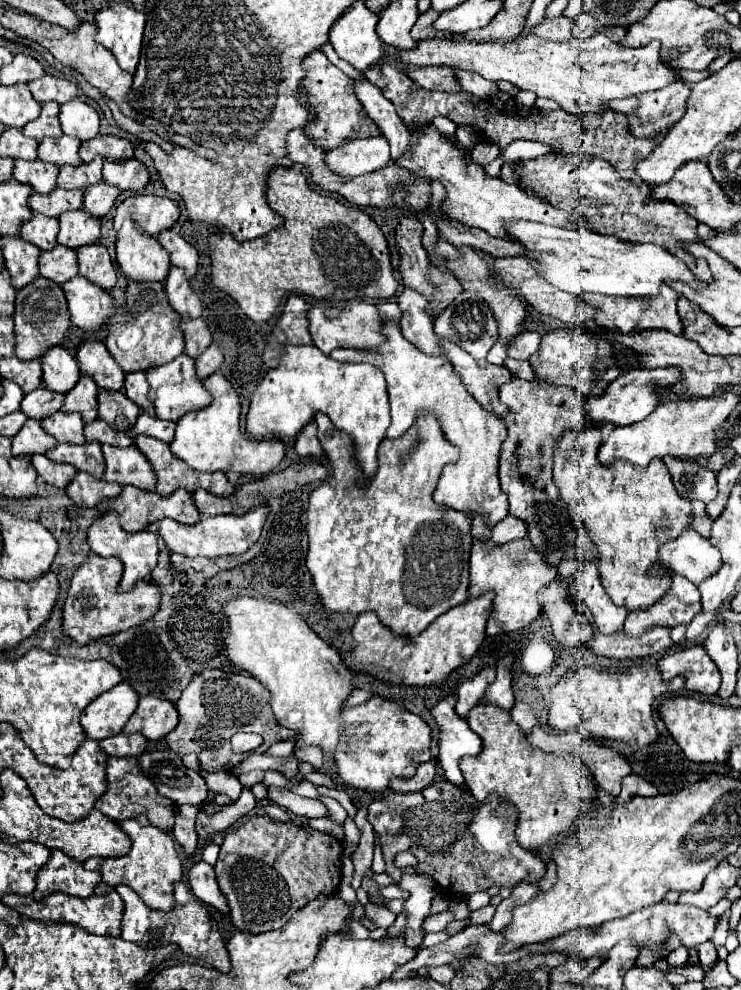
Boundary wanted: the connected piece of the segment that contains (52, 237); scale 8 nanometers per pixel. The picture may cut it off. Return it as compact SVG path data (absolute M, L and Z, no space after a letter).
M33 213L33 217L21 227L21 239L37 245L39 249L53 249L57 245L57 231L59 221L55 217Z

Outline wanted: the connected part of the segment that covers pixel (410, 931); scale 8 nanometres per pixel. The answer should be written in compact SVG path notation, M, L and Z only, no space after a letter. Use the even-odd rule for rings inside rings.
M407 867L401 883L401 889L409 891L409 899L405 901L405 913L407 913L407 929L405 929L405 945L407 947L421 947L421 941L425 937L423 919L431 911L431 901L437 895L433 879L425 875L413 875L413 867Z

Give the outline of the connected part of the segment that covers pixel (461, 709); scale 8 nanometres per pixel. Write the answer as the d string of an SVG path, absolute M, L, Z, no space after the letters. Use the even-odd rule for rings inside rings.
M487 667L483 671L479 671L473 679L467 679L459 691L457 691L457 705L455 705L455 711L459 717L467 717L469 711L481 701L487 685L495 679L495 669L493 667Z

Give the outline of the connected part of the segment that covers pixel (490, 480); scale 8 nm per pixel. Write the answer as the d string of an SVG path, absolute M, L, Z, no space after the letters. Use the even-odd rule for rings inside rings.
M385 323L383 329L387 341L377 351L371 353L371 351L337 349L331 353L331 357L341 363L367 361L383 371L391 403L391 425L385 435L387 439L401 437L417 421L421 411L429 411L439 419L445 439L461 449L461 457L455 463L447 463L443 467L437 489L433 493L433 501L437 505L445 505L455 511L481 515L487 527L497 525L501 519L509 515L507 495L501 491L497 479L499 449L507 439L507 427L503 419L477 403L477 399L465 389L459 375L453 371L453 365L447 359L421 353L401 335L399 325L395 323Z

